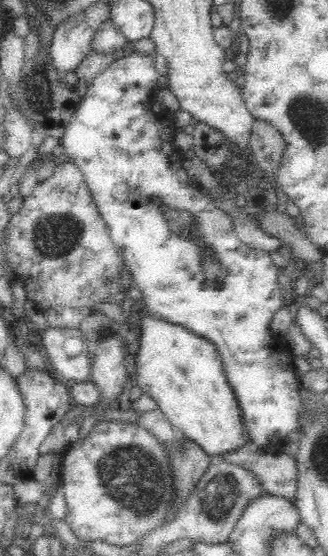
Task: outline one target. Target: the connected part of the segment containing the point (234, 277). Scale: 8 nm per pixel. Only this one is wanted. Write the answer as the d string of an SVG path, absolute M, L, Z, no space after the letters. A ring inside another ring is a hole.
M134 49L126 50L118 55L110 65L101 72L98 72L93 80L87 84L86 93L80 98L76 109L67 123L65 132L60 138L60 147L62 153L70 157L71 162L75 163L80 171L83 173L86 186L90 189L94 203L100 212L102 218L106 220L106 224L110 228L110 237L113 242L122 250L123 263L128 266L128 270L134 276L134 283L142 294L142 299L149 315L161 318L164 321L176 325L181 325L188 331L213 342L216 353L221 355L223 361L223 368L228 379L229 385L234 389L235 395L242 407L247 431L253 437L252 450L266 449L268 443L272 445L280 445L280 441L286 439L290 432L298 429L298 413L301 400L301 383L300 379L294 372L294 363L290 365L282 365L284 357L278 355L282 353L282 345L280 343L273 343L272 329L270 323L273 315L286 304L293 304L282 297L282 289L278 284L278 268L268 251L249 248L238 238L236 232L233 231L232 217L226 214L226 211L218 209L216 205L207 198L202 191L198 189L196 184L190 182L185 169L182 165L178 165L182 161L182 155L176 151L172 145L173 138L173 120L172 115L167 113L165 108L160 105L161 97L159 95L160 83L158 83L158 69L156 69L156 61L154 61L155 54L143 54Z

